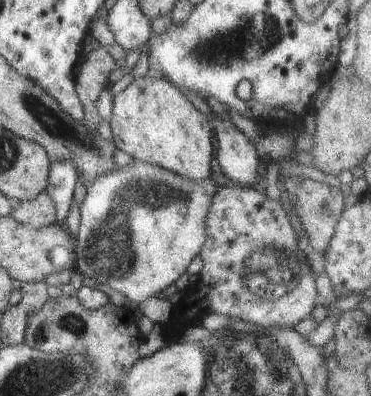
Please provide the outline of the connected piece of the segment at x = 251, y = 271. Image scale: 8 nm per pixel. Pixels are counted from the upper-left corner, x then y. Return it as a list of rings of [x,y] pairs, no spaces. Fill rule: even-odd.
[[[250,186],[218,187],[213,193],[206,214],[206,237],[199,251],[201,267],[196,291],[181,295],[180,299],[172,304],[165,334],[176,335],[185,327],[199,325],[202,319],[212,312],[228,318],[238,318],[247,325],[254,324],[260,329],[269,328],[271,325],[289,325],[294,328],[300,320],[308,317],[317,293],[314,287],[315,279],[304,252],[296,248],[297,237],[288,221],[287,202],[283,205],[280,202],[280,199],[273,201]]]

